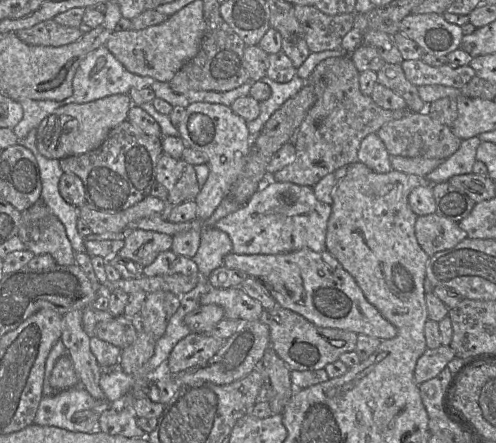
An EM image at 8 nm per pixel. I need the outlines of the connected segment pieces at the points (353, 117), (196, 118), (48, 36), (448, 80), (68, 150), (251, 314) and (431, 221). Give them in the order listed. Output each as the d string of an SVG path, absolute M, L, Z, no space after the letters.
M349 55L327 58L316 66L306 80L306 84L314 87L315 103L294 136L295 158L269 178L314 187L324 176L357 161L360 144L368 134L376 133L387 122L412 112L379 107L371 96L361 92L359 79L360 72Z
M195 102L186 107L178 131L186 147L202 152L207 158L209 175L195 198L197 218L206 220L228 196L231 186L244 167L253 137L248 131L247 121L235 114L230 106L209 102Z
M49 19L31 28L18 30L17 37L26 44L59 47L78 41L83 36L80 28L67 27Z
M422 59L404 60L401 63L407 80L413 85L420 87L424 85L442 85L461 89L476 73L470 65L431 66Z
M116 94L84 104L71 103L56 109L37 127L37 149L48 159L66 158L97 149L109 132L127 120L133 103L128 94Z
M241 287L210 288L200 298L200 305L216 304L224 309L224 318L258 320L264 308Z
M436 213L418 216L415 235L420 247L428 256L449 249L467 238L458 223Z

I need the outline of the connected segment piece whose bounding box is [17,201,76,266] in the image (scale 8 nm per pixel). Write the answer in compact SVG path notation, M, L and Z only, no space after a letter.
M42 201L21 212L17 236L35 256L50 254L61 266L76 263L65 226Z

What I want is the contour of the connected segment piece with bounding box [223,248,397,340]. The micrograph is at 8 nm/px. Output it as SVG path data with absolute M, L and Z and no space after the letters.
M308 248L280 254L227 254L223 266L240 270L249 277L264 283L277 305L292 310L318 327L336 328L364 334L380 340L392 339L397 335L397 328L386 320L366 299L355 279L342 267L338 260L327 250L316 252Z

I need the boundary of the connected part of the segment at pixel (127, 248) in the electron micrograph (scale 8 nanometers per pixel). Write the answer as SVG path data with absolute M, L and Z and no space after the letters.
M134 229L126 230L125 234L125 244L118 255L144 267L151 265L160 253L172 247L173 236L165 233Z

